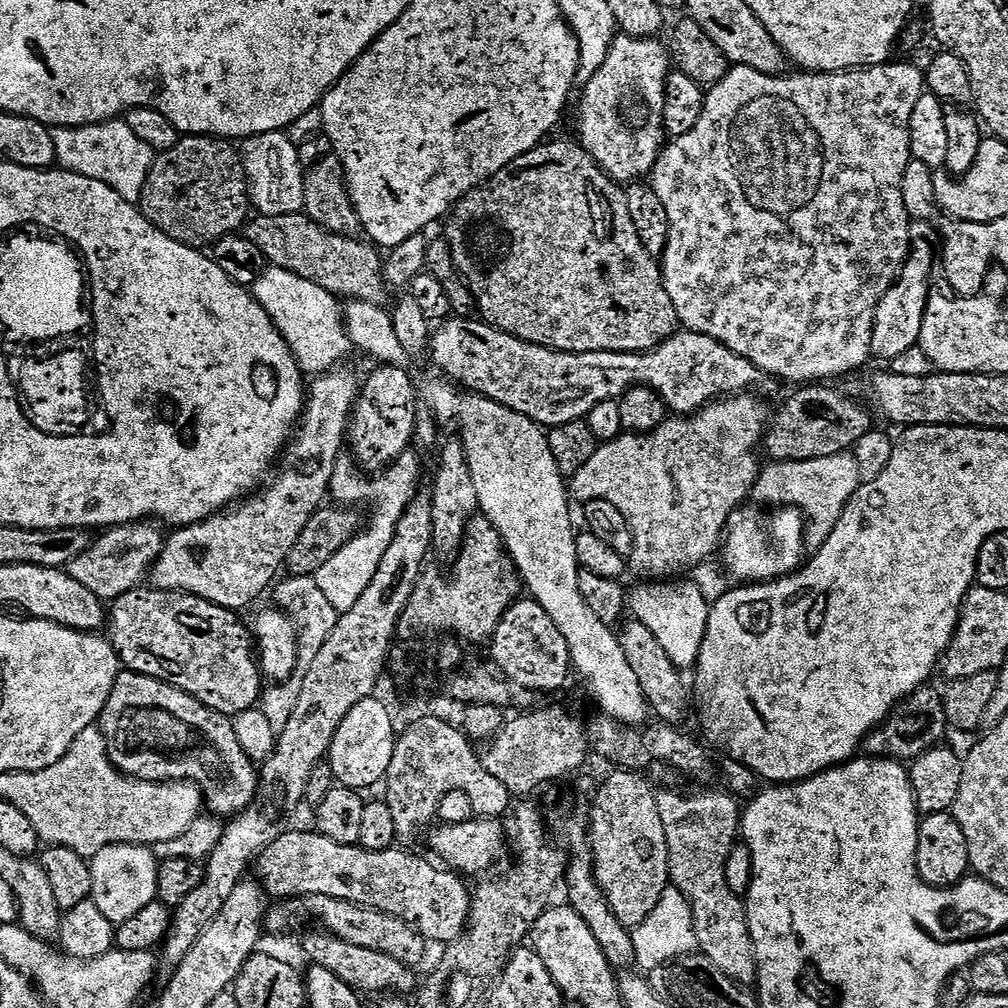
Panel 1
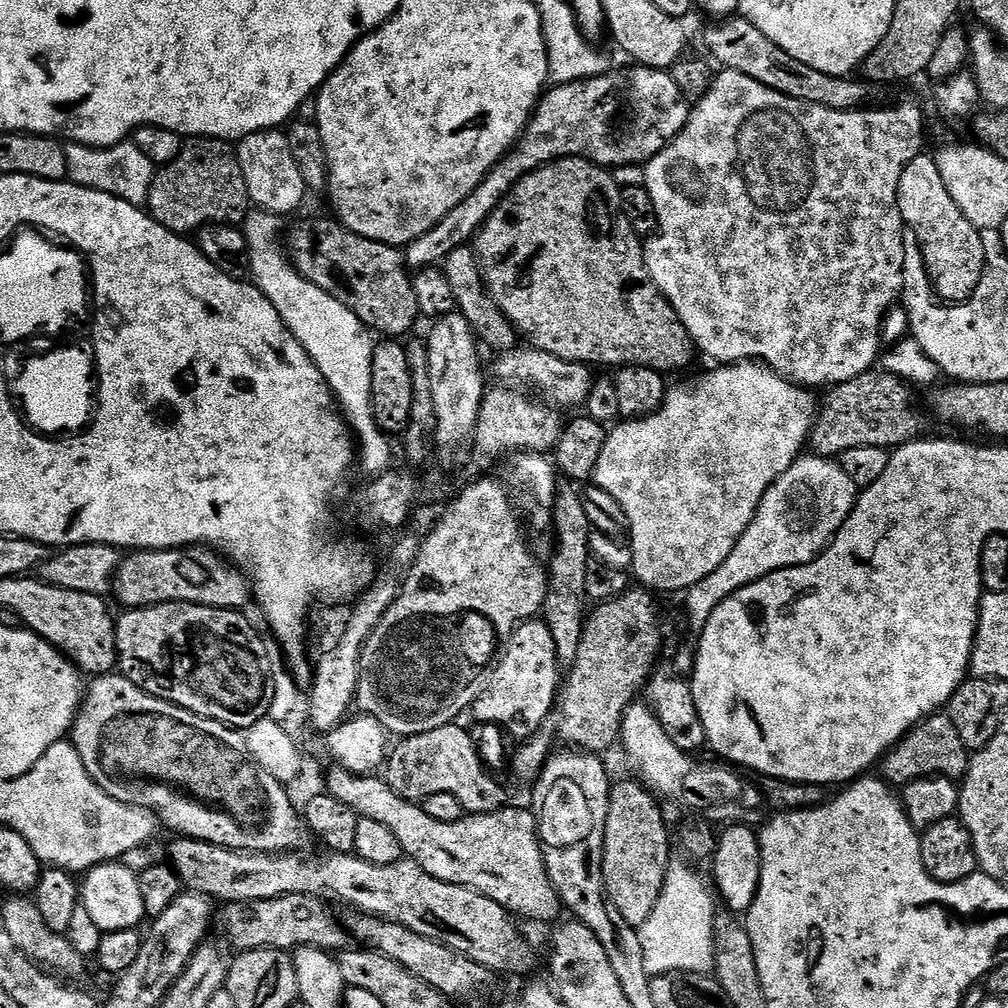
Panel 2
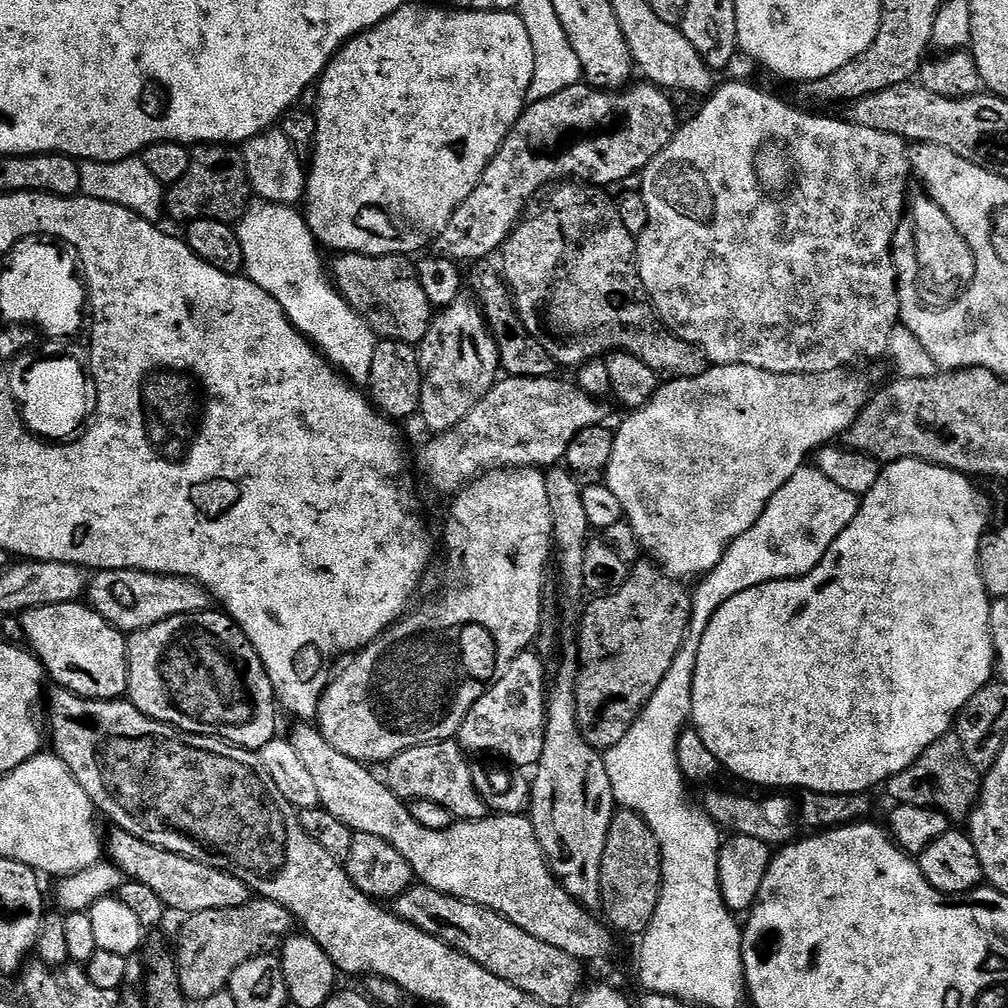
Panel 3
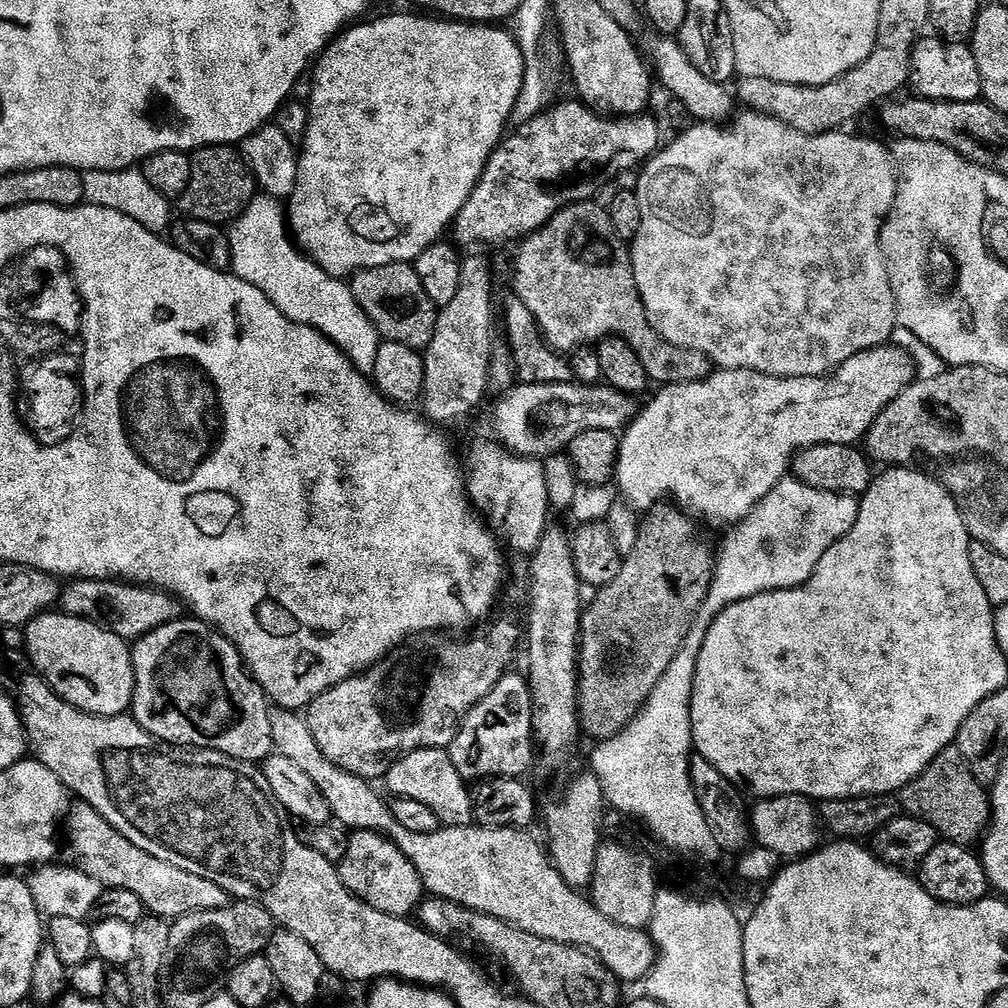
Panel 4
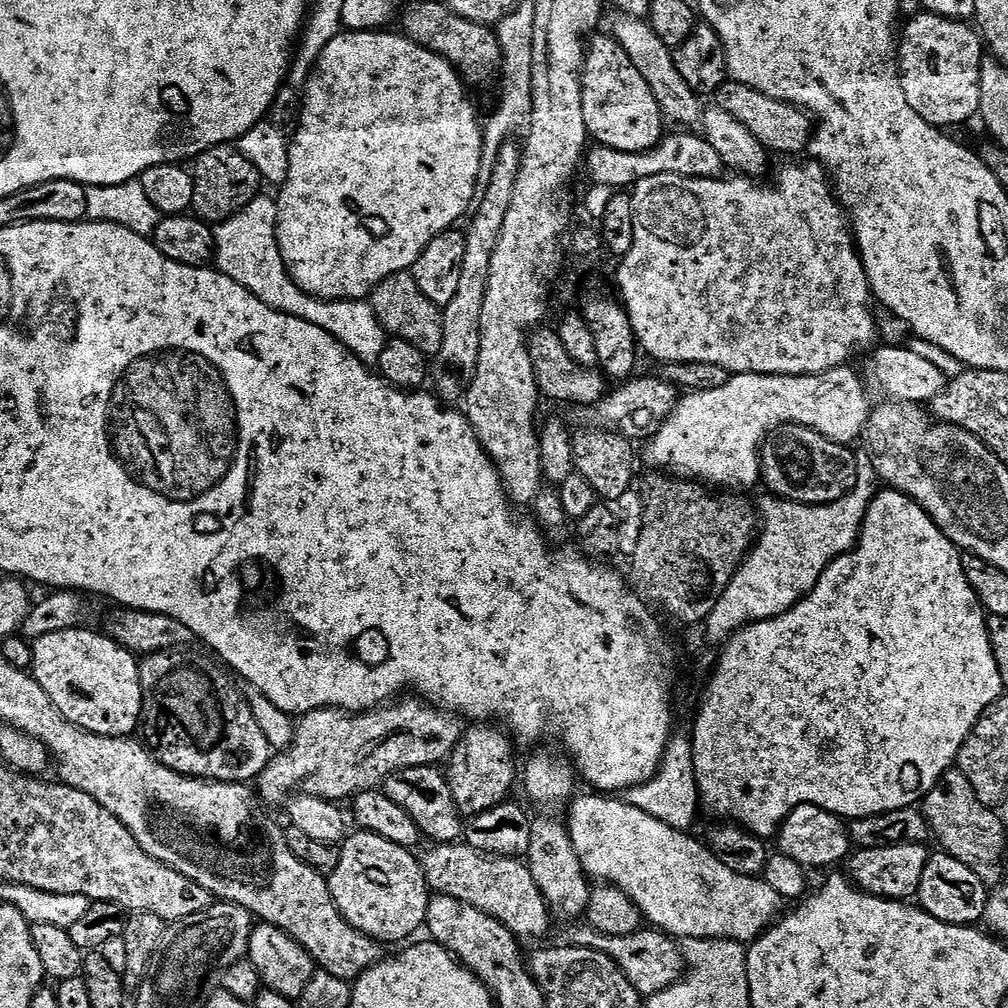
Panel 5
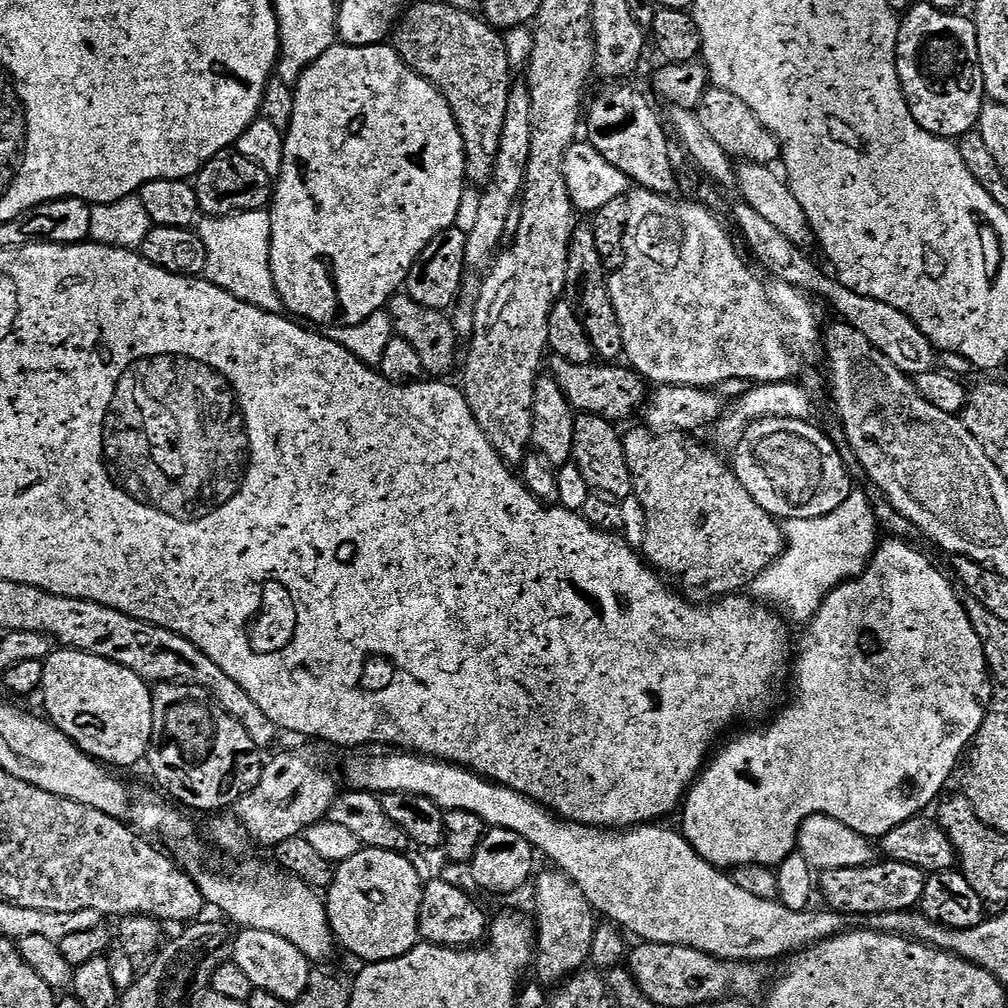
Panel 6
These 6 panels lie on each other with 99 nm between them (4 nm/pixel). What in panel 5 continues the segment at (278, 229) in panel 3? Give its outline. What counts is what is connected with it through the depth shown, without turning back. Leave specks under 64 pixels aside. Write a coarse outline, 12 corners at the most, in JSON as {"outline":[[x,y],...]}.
{"outline":[[276,201],[215,225],[214,264],[275,312],[379,365],[386,333],[367,299],[320,300],[289,279]]}

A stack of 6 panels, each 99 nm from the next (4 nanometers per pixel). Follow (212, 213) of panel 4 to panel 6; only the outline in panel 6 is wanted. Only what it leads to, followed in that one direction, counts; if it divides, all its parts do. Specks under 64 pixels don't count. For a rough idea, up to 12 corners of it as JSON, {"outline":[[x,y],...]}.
{"outline":[[237,150],[194,177],[204,216],[269,207],[266,170]]}

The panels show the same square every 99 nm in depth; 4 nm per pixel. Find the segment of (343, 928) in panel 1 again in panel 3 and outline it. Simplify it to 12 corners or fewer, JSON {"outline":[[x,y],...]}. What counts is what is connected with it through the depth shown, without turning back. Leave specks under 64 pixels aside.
{"outline":[[263,898],[193,912],[174,955],[189,1002],[275,953],[290,910]]}

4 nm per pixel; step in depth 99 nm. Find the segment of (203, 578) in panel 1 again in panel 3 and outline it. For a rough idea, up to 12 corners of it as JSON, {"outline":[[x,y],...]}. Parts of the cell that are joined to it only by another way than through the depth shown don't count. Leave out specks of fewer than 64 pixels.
{"outline":[[97,571],[86,603],[131,634],[203,612],[210,597],[184,576]]}

